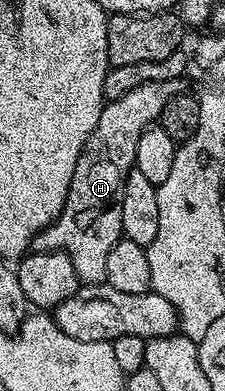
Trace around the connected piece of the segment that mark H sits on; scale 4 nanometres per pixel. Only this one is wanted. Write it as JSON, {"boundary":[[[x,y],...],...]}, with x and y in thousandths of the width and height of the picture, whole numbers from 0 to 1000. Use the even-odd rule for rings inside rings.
{"boundary":[[[644,210],[582,225],[564,246],[529,246],[529,256],[453,271],[440,317],[422,317],[422,338],[404,338],[333,419],[280,542],[231,578],[156,604],[142,647],[276,639],[333,675],[347,724],[467,721],[476,652],[547,604],[547,481],[564,450],[600,432],[600,379],[618,371],[618,348],[636,348],[636,338],[711,304],[724,266],[742,266],[773,235],[769,210]]]}

